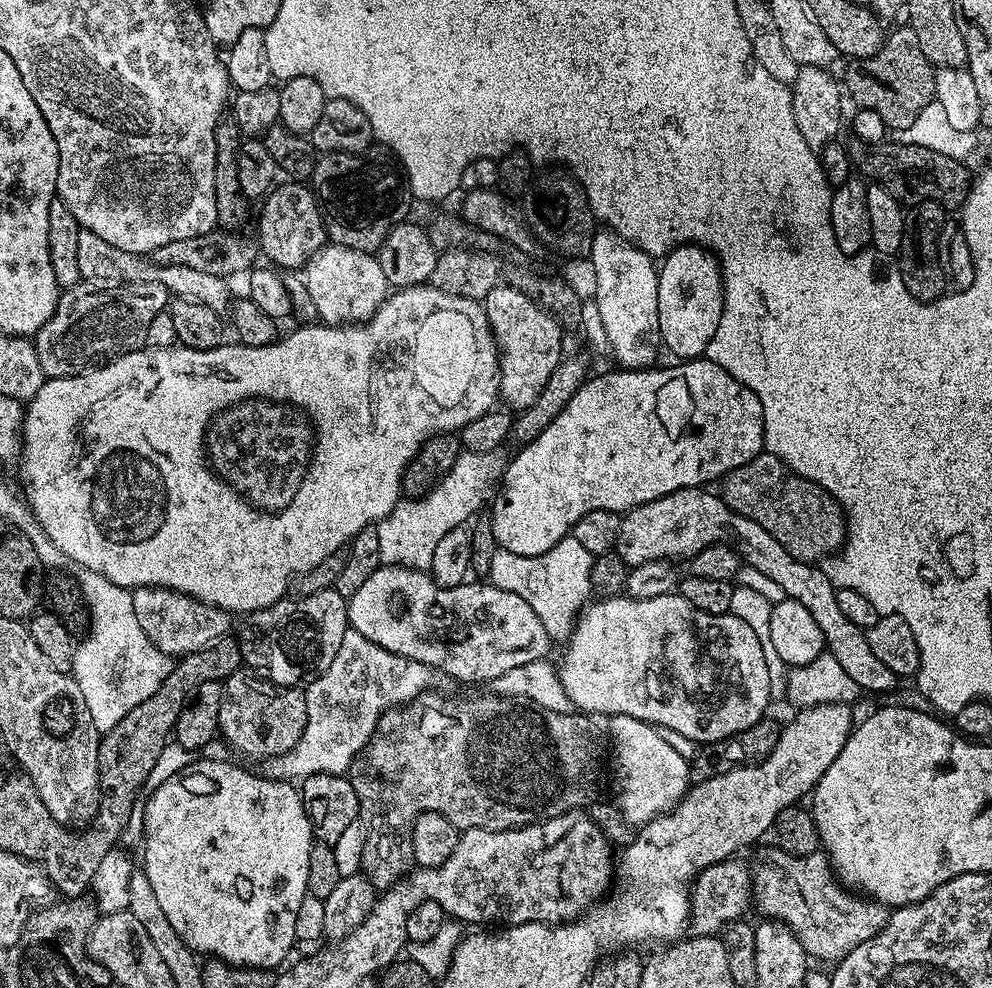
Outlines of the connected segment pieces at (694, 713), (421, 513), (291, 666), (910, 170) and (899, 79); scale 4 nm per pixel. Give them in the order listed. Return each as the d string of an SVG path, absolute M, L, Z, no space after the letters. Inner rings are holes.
M621 594L618 596L610 596L607 598L596 598L591 601L581 611L572 631L572 635L567 639L568 649L564 652L564 657L561 658L560 664L558 663L558 671L560 673L560 681L562 682L566 694L568 695L569 703L573 709L579 710L584 714L593 714L597 712L598 715L604 716L603 718L611 718L614 716L629 716L630 718L638 718L639 720L645 720L646 723L655 726L657 729L669 728L674 730L678 734L686 734L686 738L695 740L697 745L703 746L706 744L715 744L722 740L727 740L729 736L736 736L739 732L746 731L750 726L754 726L759 720L765 719L766 713L764 712L768 708L768 699L774 696L772 690L772 683L770 682L770 670L768 669L768 659L766 654L762 650L762 642L758 642L758 634L754 634L754 630L750 630L750 626L746 626L746 622L742 622L742 618L738 618L734 615L727 616L715 616L714 614L706 614L702 610L698 610L694 606L690 606L690 602L686 602L686 598L682 598L679 594L669 594L666 596L659 596L658 598L642 598L636 600L633 596L627 594Z
M504 450L461 451L454 466L450 466L450 472L428 493L415 498L401 498L394 506L394 510L390 510L388 517L375 525L378 530L381 561L384 564L401 564L404 568L416 568L419 572L428 572L434 558L434 546L438 546L442 534L446 534L446 530L461 527L469 518L475 517L481 511L480 495L488 491L491 493L494 486L503 480L510 459L509 453L506 453Z
M335 587L318 590L309 596L297 595L295 599L285 598L256 612L247 613L243 617L244 625L238 631L241 661L281 688L295 688L324 672L326 666L334 662L334 654L338 654L338 646L342 646L342 638L350 631L348 601L336 592Z
M853 139L847 145L848 159L853 169L861 177L882 185L894 198L905 206L918 202L933 200L943 204L945 209L960 210L968 201L968 194L974 183L973 173L968 173L964 164L959 164L956 156L947 156L938 150L923 148L917 144L902 144L899 142L885 142L882 144L867 144Z
M903 26L904 28L896 28L887 33L883 46L878 50L878 54L867 56L864 60L852 60L848 68L848 84L846 80L846 92L852 95L853 105L856 108L865 108L866 110L878 110L878 114L882 114L882 118L888 123L889 129L899 130L910 126L910 122L914 122L918 118L918 114L922 114L924 108L929 107L936 99L936 68L926 58L926 54L922 54L922 46L918 46L918 34L914 34L911 26Z

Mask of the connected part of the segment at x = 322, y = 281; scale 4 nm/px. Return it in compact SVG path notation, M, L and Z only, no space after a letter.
M325 243L302 269L306 288L314 298L319 319L326 324L358 324L366 321L390 295L386 274L382 274L379 259L371 252L350 250L346 246Z

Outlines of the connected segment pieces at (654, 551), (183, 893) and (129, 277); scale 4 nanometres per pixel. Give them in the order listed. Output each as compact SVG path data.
M704 486L674 490L674 494L654 498L654 502L646 502L623 513L614 549L622 562L629 566L655 560L676 562L679 556L690 558L706 550L706 546L728 544L747 567L778 582L787 599L802 602L802 606L806 606L806 610L814 614L814 622L818 622L818 630L822 630L826 651L838 658L842 670L846 670L846 674L850 674L850 678L854 678L856 685L865 693L888 692L898 684L898 678L890 670L890 666L883 664L874 655L874 650L870 650L867 631L854 626L854 622L850 622L850 618L842 614L842 609L838 607L836 588L830 578L826 578L823 567L794 558L794 554L790 554L790 550L786 550L786 546L778 542L778 538L773 538L767 530L762 530L758 522L730 510L723 496L715 491L708 491L712 490Z
M196 758L192 764L167 779L160 788L147 797L148 805L144 808L142 819L142 849L144 848L144 864L142 870L150 880L154 890L154 898L158 898L159 906L166 914L167 921L183 943L196 954L208 958L224 960L228 964L236 964L240 968L266 968L276 970L288 956L292 944L297 943L294 934L294 918L298 918L298 906L302 906L302 898L308 895L308 875L310 874L310 850L314 843L312 827L304 809L299 791L289 781L274 780L267 775L255 776L236 764L227 764L224 760L202 760Z
M81 230L78 234L78 274L85 285L96 290L115 288L123 278L125 281L137 284L161 284L166 286L166 290L173 297L202 302L202 306L210 306L210 310L219 313L223 313L230 304L230 299L228 300L229 281L225 277L205 274L199 270L188 269L187 266L153 264L151 259L143 255L118 250L118 246L110 246L110 242L102 242L98 234L87 230Z

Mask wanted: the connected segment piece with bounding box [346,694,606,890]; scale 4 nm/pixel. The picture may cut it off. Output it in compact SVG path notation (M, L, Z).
M491 694L492 696L476 696L473 700L444 700L440 704L440 708L436 704L431 704L428 698L417 698L412 700L410 703L403 706L397 706L389 708L388 711L383 712L380 716L380 726L376 729L375 736L372 737L372 741L362 749L356 761L349 766L346 773L349 780L351 780L354 786L354 794L358 794L358 802L360 803L360 821L366 826L366 850L362 850L362 862L360 867L363 873L371 880L373 886L377 890L385 890L392 885L403 880L409 872L413 871L414 868L414 846L412 845L412 827L414 822L419 818L423 812L437 812L442 814L446 818L450 818L450 822L454 822L454 826L461 830L465 828L477 828L478 830L506 830L507 828L521 828L524 824L536 824L539 820L549 820L555 816L561 816L567 812L575 812L577 810L587 809L589 806L597 803L601 799L600 796L600 783L604 780L604 760L606 764L606 752L600 749L600 736L596 733L596 728L591 724L589 717L584 714L573 714L571 711L567 712L555 712L554 710L546 710L545 708L538 708L535 704L527 702L521 702L515 696L501 696L499 694Z

